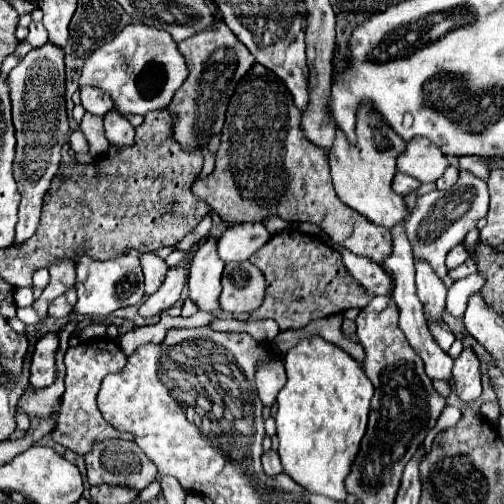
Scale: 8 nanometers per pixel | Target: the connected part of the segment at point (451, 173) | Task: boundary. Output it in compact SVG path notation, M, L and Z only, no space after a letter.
M450 166L450 168L444 172L444 176L442 176L440 180L436 180L436 188L438 188L438 190L448 190L448 188L452 188L452 186L456 184L456 180L458 180L458 168Z

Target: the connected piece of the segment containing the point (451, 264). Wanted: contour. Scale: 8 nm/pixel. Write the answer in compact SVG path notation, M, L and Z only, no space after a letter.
M458 244L458 246L454 246L454 248L448 252L448 256L446 256L446 266L448 266L448 268L456 268L456 266L460 266L462 262L466 262L466 258L468 258L468 252Z

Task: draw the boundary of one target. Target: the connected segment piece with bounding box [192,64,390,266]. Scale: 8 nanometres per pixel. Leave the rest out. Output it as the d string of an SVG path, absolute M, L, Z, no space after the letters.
M254 64L254 68L240 80L226 112L226 124L220 136L220 148L216 152L216 168L210 176L198 178L192 192L208 202L222 220L230 222L264 222L270 216L280 216L286 222L312 222L330 236L332 242L344 246L356 256L364 256L382 266L382 258L390 256L390 230L372 224L362 214L338 202L334 186L330 182L328 152L308 142L300 130L300 110L292 102L292 94L282 80L268 68Z

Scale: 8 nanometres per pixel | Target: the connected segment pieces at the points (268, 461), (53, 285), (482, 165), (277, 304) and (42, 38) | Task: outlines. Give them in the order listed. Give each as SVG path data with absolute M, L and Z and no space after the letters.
M268 450L262 454L262 464L264 464L264 470L268 476L276 476L282 472L282 464L280 464L280 458L278 458L278 452L276 450Z
M60 260L60 262L52 264L48 270L50 270L50 282L44 288L42 296L34 302L34 310L42 316L48 316L48 304L54 298L58 298L58 296L66 294L70 288L74 288L74 278L76 278L74 264L68 262L68 260L66 262Z
M462 156L460 158L460 170L466 170L470 174L476 174L476 178L486 178L486 162L498 160L498 158L478 158L478 156Z
M296 228L274 234L252 258L268 282L264 304L250 314L250 320L272 318L280 330L298 330L312 320L342 314L348 308L364 308L372 296L348 274L340 254L332 250L324 240L312 234L304 234Z
M30 22L30 34L28 34L28 42L32 44L32 48L36 48L36 46L42 46L42 44L46 44L46 40L48 40L48 34L46 34L46 28L42 26L42 22Z

